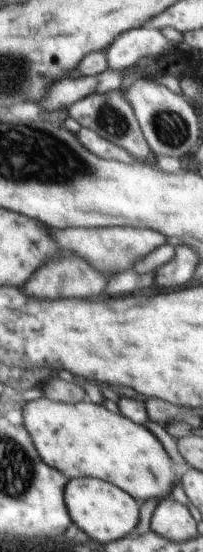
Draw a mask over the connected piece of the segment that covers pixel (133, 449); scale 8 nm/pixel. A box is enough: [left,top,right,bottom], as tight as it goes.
[22,397,180,501]

